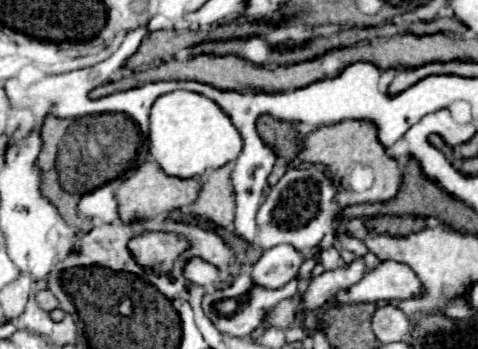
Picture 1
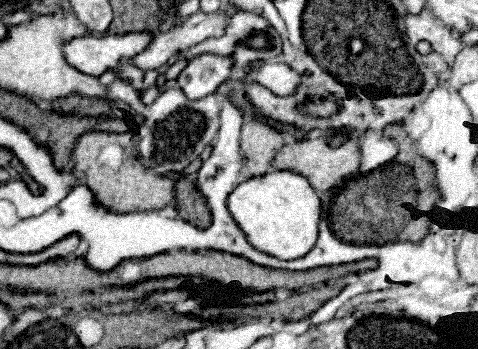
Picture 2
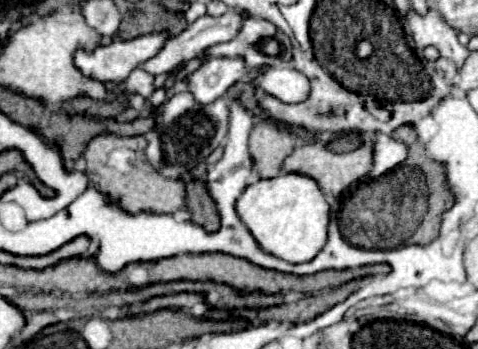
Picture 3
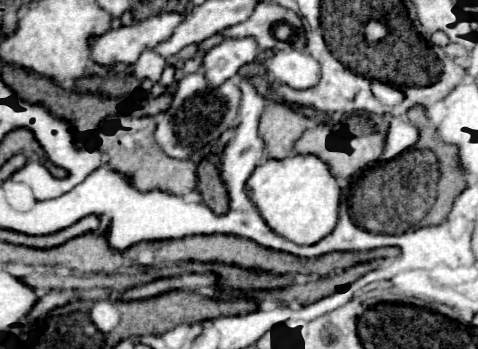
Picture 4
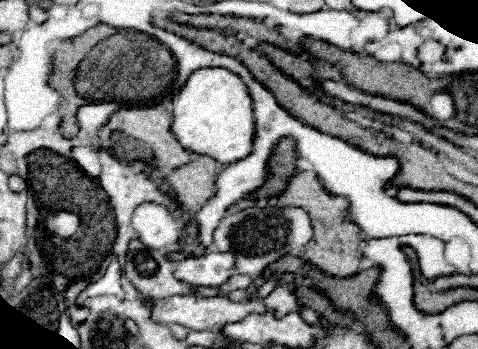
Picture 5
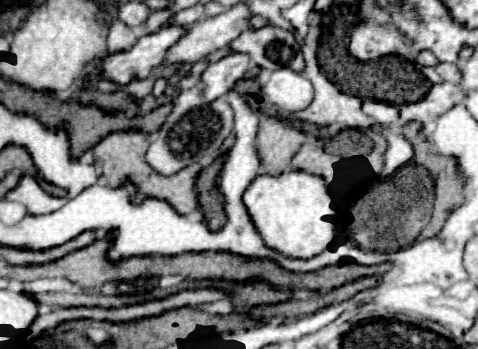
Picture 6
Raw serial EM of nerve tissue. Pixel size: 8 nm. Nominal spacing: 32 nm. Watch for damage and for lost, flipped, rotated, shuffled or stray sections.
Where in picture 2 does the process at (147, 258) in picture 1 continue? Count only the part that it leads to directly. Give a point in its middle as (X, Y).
(324, 108)

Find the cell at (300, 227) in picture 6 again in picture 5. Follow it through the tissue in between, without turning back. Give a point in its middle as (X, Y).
(212, 113)

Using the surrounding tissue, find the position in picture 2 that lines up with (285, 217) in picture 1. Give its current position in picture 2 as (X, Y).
(189, 124)

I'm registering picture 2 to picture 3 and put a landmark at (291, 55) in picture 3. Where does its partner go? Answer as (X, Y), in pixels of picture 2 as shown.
(283, 51)

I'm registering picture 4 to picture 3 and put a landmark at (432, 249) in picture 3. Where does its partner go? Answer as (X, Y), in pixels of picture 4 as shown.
(440, 233)

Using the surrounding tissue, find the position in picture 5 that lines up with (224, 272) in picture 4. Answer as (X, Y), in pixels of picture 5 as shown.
(316, 86)

